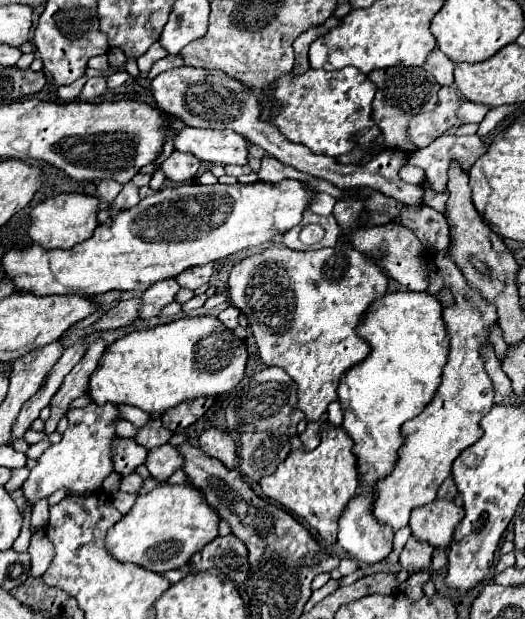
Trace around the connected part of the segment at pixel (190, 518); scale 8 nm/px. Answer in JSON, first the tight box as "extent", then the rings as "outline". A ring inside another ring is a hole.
{"extent":[105,484,219,574],"outline":[[[159,484],[145,496],[137,496],[133,508],[109,528],[105,548],[119,562],[131,562],[151,572],[163,574],[167,570],[183,568],[193,554],[217,536],[219,516],[205,504],[201,492],[189,484]]]}

